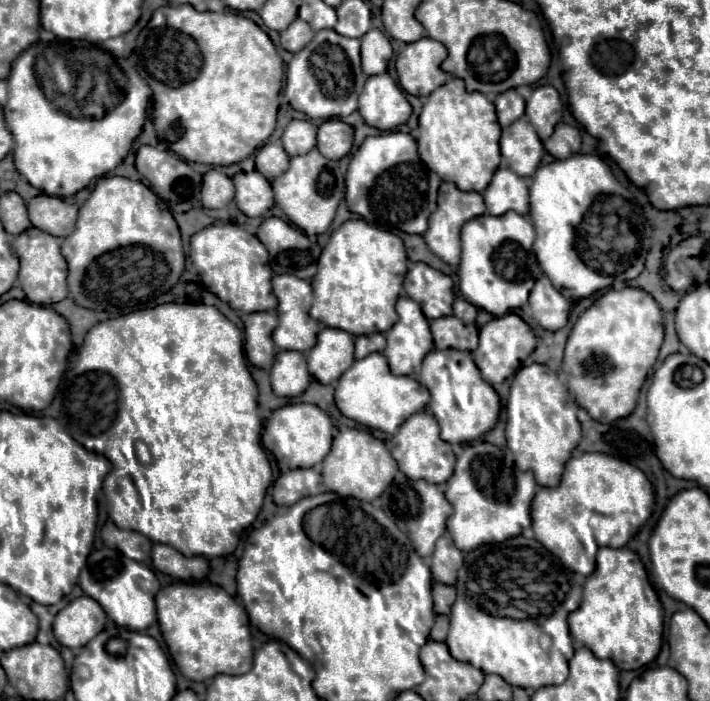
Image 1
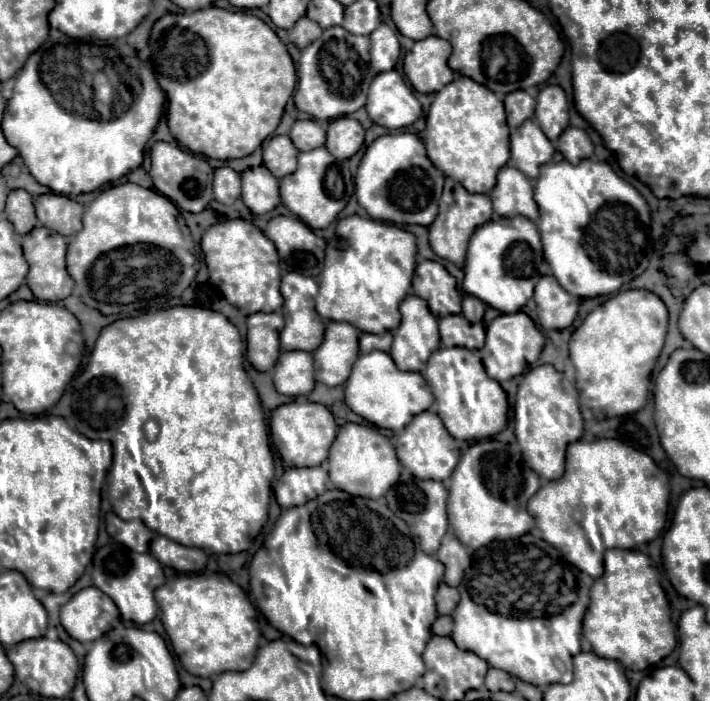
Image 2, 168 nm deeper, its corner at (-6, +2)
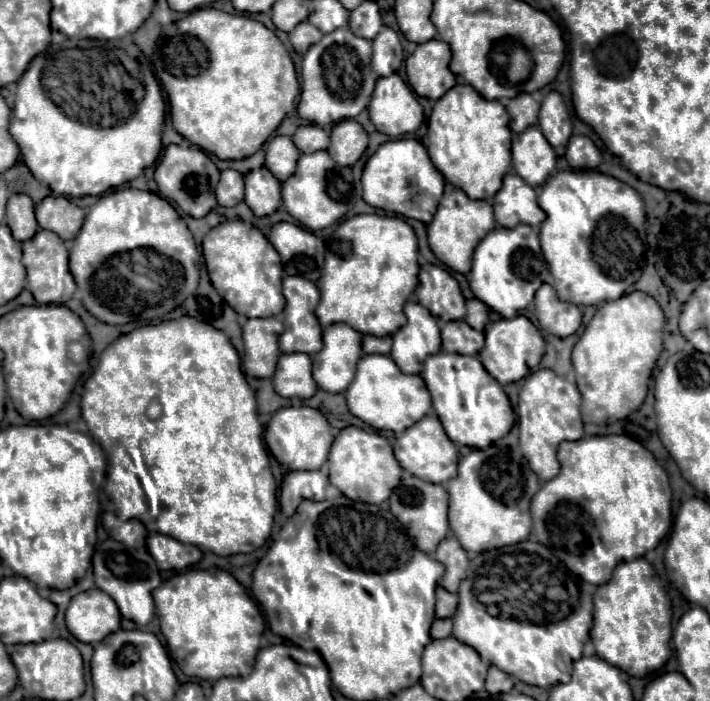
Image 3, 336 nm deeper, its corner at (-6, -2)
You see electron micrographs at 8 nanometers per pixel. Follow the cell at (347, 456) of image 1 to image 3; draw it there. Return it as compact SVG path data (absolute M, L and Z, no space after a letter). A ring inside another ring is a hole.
M348 426L340 430L340 434L336 436L330 448L328 468L330 468L330 482L344 496L352 500L362 500L368 504L382 504L384 500L388 500L388 496L398 486L402 476L402 468L396 462L388 440L378 432L368 432L356 426Z

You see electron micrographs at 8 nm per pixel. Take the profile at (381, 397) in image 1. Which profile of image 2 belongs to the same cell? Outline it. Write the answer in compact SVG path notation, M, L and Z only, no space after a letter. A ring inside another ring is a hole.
M372 350L368 354L360 354L356 366L352 366L352 374L344 384L346 404L352 412L360 414L364 420L376 424L378 428L402 430L416 414L430 408L434 402L432 390L426 380L418 372L402 372L396 368L388 352Z

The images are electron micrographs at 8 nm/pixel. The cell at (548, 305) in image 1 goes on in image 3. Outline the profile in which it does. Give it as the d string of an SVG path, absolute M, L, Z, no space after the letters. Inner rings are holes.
M550 284L540 286L540 290L536 292L534 314L542 330L560 338L572 336L582 324L580 308L576 304L560 300Z

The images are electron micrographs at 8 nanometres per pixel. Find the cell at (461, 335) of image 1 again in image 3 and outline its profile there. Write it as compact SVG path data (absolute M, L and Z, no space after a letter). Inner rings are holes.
M464 320L446 322L442 326L442 350L456 354L478 354L484 346L484 334L472 330Z

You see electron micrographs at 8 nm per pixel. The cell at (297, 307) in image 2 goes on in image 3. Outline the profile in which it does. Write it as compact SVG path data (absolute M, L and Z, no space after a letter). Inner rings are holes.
M286 276L284 278L284 298L286 298L286 308L284 308L284 332L280 334L280 350L314 354L322 346L322 328L314 314L318 300L320 300L318 288L302 276Z

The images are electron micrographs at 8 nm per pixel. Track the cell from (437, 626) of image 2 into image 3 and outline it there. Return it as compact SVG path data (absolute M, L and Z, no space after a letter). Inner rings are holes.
M444 618L444 620L434 620L432 628L430 628L430 636L432 638L448 638L452 634L452 620Z

